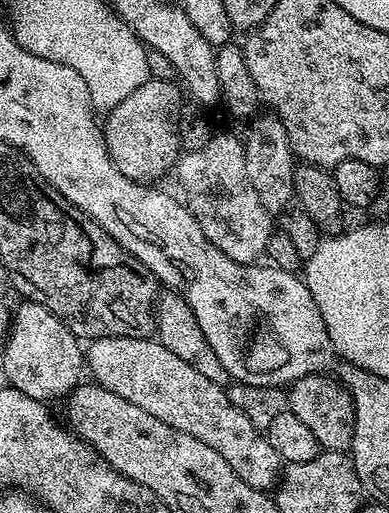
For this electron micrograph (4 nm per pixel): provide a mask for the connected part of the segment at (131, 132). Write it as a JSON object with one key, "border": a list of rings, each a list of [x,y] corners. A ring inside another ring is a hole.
{"border":[[[150,78],[140,84],[132,96],[120,100],[116,108],[109,110],[105,115],[106,122],[104,118],[106,147],[121,174],[134,182],[154,184],[157,178],[175,169],[180,157],[178,118],[182,115],[183,105],[184,94],[177,81]]]}

